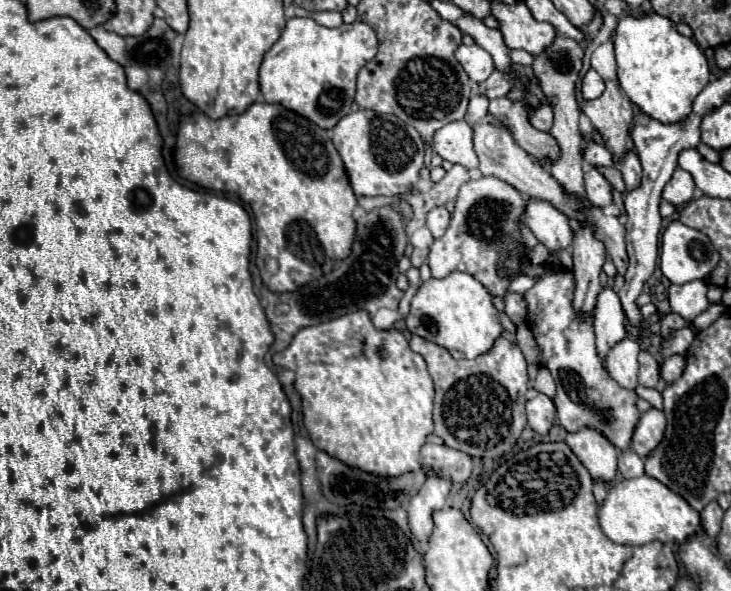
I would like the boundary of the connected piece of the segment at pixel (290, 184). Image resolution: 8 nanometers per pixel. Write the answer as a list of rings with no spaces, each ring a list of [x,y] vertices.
[[[255,102],[243,114],[219,120],[195,112],[179,124],[175,160],[183,178],[209,190],[233,192],[251,206],[257,224],[257,268],[271,292],[295,292],[313,278],[327,274],[337,260],[349,256],[353,234],[357,232],[353,210],[359,202],[331,138],[307,118],[265,102]]]

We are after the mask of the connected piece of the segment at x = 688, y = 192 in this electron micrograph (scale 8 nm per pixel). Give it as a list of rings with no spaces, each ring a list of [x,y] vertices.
[[[677,168],[675,174],[671,176],[671,180],[667,182],[665,190],[663,190],[663,198],[671,204],[685,204],[693,198],[693,192],[695,192],[695,182],[693,182],[693,176],[687,172],[687,170],[681,170]]]

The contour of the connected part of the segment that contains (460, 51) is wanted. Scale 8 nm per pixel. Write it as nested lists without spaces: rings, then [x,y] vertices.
[[[461,44],[457,48],[455,56],[461,62],[463,70],[469,74],[469,78],[473,82],[477,82],[477,84],[479,82],[485,82],[491,76],[491,72],[495,70],[491,56],[481,46],[477,46],[477,44],[473,44],[473,46]]]

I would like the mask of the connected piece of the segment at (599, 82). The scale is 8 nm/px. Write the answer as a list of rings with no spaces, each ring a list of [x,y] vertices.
[[[589,70],[583,78],[583,86],[581,86],[581,96],[583,100],[593,100],[593,98],[599,98],[605,90],[605,82],[603,78],[595,72],[595,70]]]

